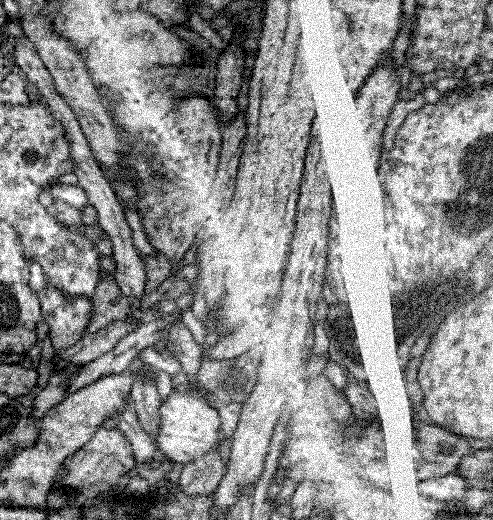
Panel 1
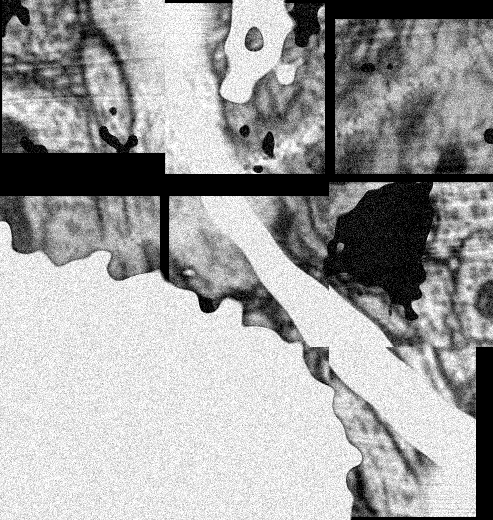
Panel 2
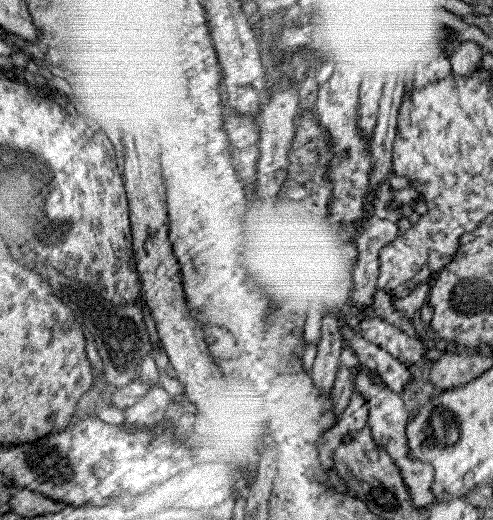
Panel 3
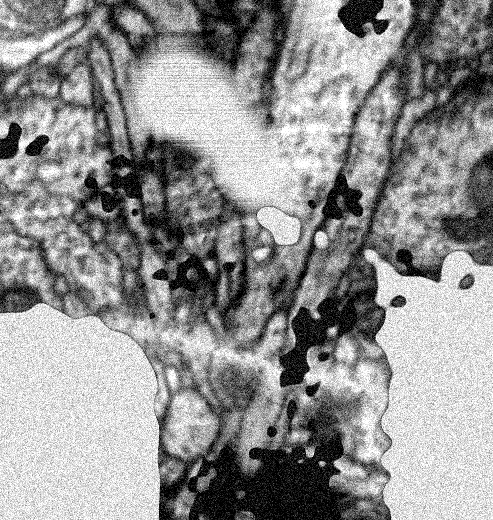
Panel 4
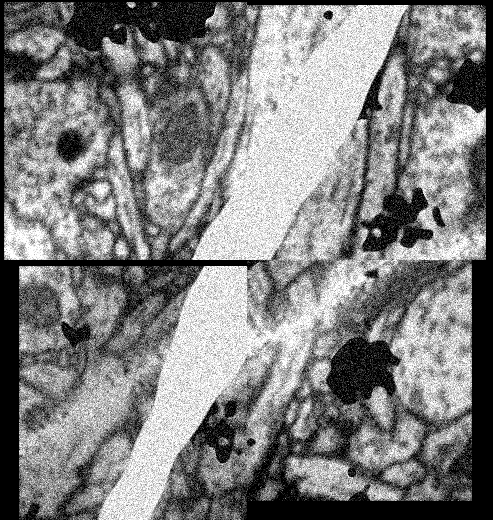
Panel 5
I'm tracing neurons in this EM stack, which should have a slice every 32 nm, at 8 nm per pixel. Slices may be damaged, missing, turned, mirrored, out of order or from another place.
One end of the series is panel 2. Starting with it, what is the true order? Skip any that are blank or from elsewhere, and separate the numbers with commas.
2, 5, 1, 4, 3

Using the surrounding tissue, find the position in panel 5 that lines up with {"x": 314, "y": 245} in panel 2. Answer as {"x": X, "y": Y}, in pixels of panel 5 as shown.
{"x": 200, "y": 213}

